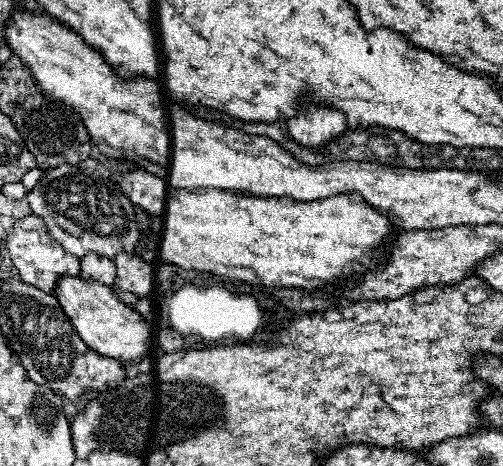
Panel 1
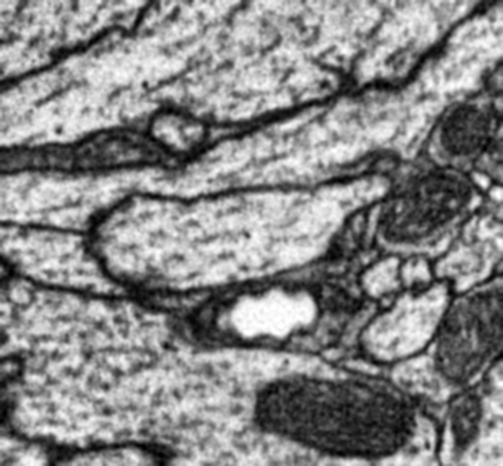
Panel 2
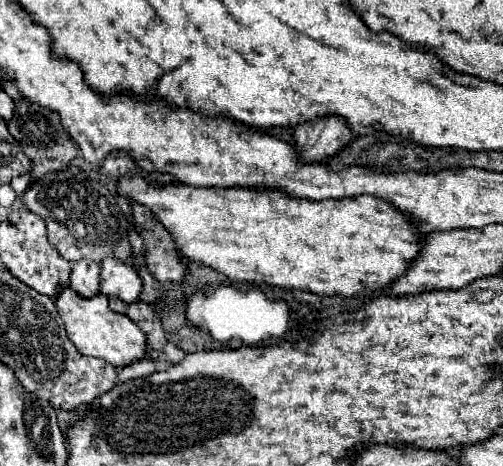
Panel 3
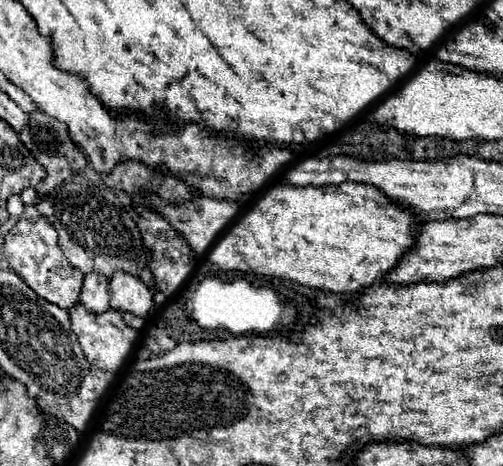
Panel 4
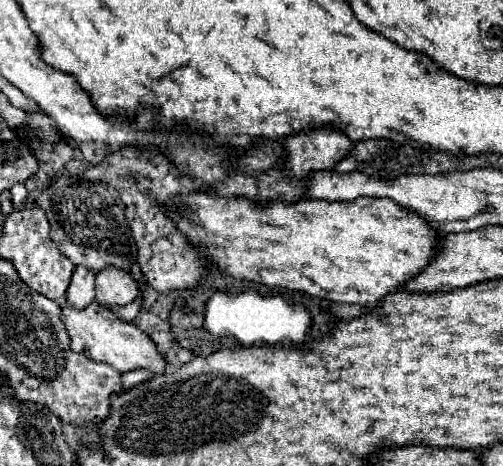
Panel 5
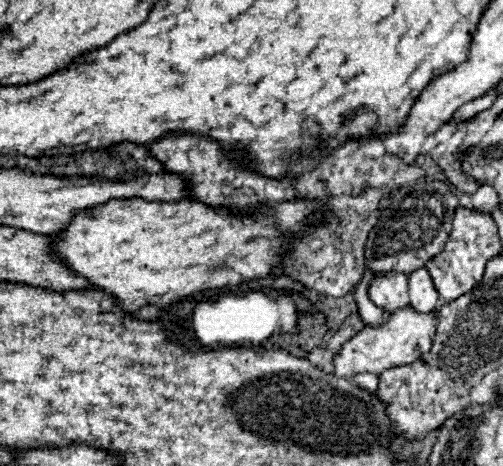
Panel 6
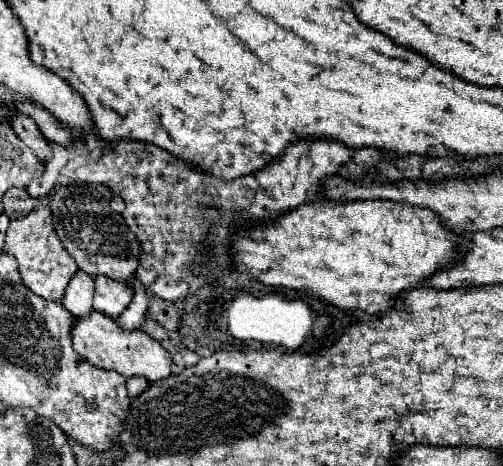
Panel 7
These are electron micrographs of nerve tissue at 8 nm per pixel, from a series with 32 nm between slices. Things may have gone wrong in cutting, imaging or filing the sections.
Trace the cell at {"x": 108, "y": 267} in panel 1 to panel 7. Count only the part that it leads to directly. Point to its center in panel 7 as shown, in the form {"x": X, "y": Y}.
{"x": 78, "y": 299}

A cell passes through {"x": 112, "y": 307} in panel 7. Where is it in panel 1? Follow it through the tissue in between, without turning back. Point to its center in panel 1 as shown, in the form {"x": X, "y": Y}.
{"x": 135, "y": 275}

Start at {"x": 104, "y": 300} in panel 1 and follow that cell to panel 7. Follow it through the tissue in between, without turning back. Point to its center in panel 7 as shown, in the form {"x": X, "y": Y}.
{"x": 96, "y": 337}

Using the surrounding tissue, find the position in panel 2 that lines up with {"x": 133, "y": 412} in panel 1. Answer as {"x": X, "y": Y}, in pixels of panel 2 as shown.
{"x": 384, "y": 412}

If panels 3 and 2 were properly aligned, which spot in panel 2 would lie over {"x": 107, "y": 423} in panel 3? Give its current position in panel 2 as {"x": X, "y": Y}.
{"x": 395, "y": 423}

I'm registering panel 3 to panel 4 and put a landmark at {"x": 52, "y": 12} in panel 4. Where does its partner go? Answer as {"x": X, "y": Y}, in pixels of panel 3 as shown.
{"x": 44, "y": 5}

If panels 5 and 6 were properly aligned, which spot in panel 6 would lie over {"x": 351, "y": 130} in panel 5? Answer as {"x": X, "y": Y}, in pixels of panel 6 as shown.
{"x": 151, "y": 130}

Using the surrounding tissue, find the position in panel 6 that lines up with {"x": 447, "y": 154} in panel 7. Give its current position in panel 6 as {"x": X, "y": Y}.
{"x": 55, "y": 154}

